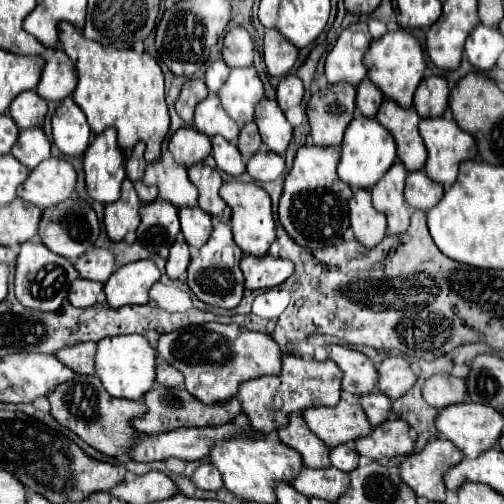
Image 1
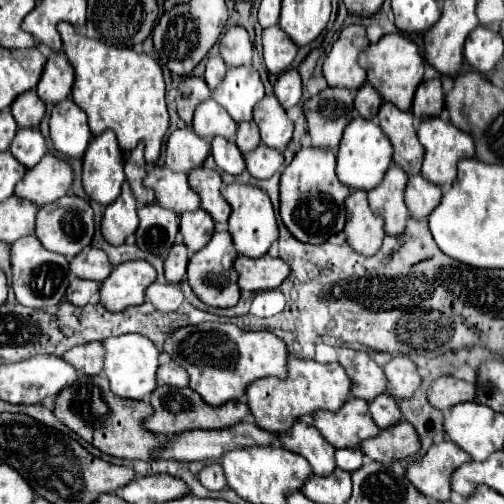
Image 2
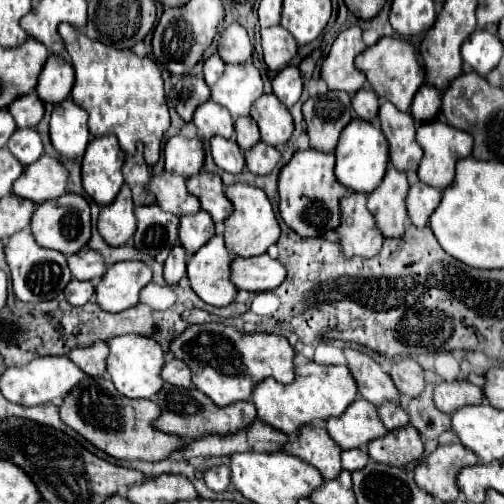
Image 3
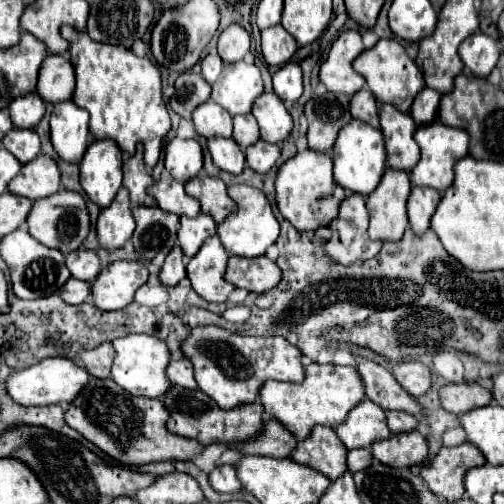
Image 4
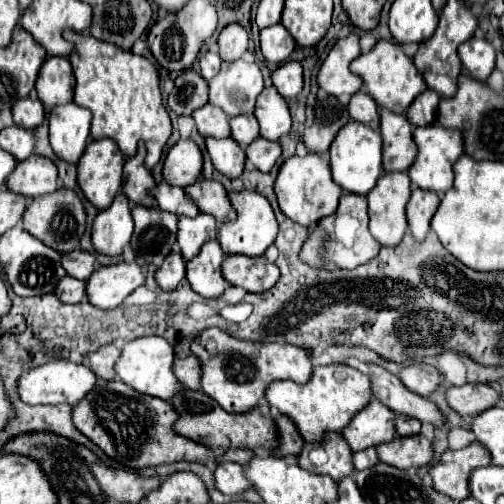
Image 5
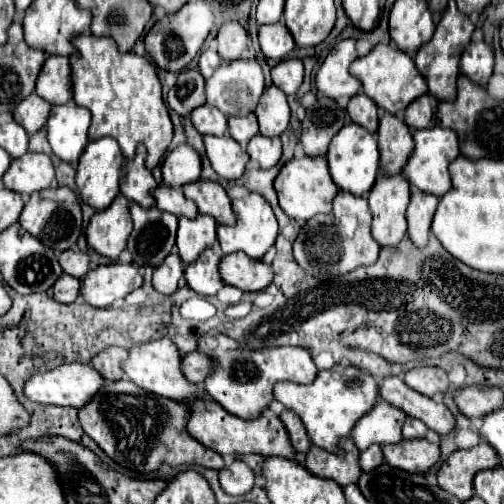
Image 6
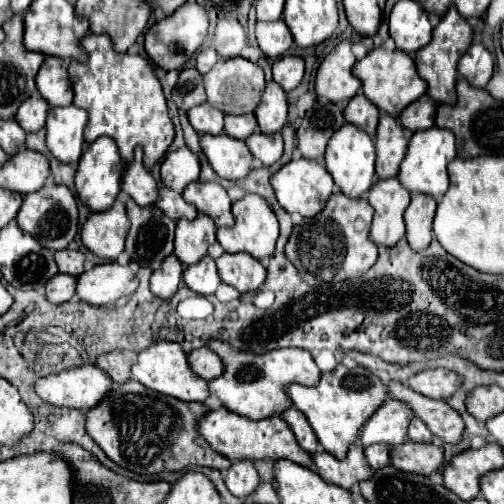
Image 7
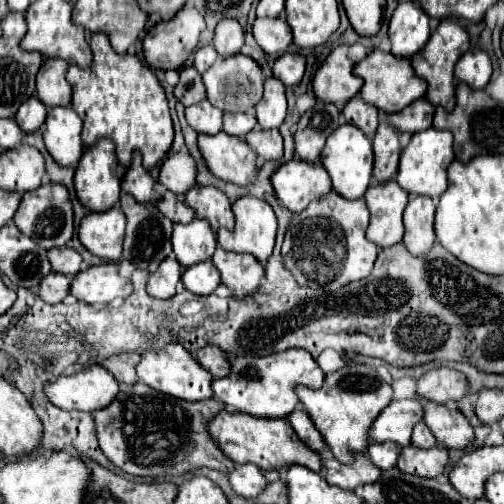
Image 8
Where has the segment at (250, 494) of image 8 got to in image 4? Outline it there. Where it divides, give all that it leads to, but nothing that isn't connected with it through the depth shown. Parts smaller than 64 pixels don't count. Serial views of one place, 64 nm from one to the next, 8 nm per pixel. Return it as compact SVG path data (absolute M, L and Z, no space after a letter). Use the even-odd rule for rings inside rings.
M216 466L214 472L210 474L210 484L216 492L238 492L242 490L242 484L236 476L236 466Z

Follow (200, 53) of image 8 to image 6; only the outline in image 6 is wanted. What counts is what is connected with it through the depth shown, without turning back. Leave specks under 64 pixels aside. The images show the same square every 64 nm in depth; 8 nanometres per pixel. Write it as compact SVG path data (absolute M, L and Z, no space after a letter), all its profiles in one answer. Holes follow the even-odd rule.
M204 50L204 52L200 54L200 58L198 58L198 70L200 70L200 74L202 74L204 78L212 76L212 72L216 70L218 64L220 64L220 56L218 56L216 50Z

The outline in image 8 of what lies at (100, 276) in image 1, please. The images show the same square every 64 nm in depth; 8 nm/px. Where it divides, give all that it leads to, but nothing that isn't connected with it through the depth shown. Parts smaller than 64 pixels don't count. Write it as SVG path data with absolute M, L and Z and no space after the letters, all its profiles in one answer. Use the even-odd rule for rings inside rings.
M52 248L48 250L48 260L52 264L54 272L60 272L64 276L74 276L80 272L82 266L82 256L74 248Z

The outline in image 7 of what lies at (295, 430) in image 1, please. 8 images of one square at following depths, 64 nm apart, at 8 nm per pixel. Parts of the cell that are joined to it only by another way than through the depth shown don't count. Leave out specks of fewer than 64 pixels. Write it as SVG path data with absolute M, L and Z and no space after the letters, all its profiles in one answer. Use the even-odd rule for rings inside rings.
M352 444L348 450L348 456L344 460L336 460L328 452L314 454L312 458L314 458L314 470L328 484L336 484L346 490L350 490L354 484L358 484L362 480L368 480L374 474L366 462L364 448L360 448L360 444Z

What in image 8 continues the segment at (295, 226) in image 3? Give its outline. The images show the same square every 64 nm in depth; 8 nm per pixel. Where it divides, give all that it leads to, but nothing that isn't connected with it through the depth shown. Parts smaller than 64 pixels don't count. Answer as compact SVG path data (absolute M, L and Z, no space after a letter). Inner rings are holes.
M290 160L272 174L278 200L292 212L302 212L314 198L332 190L330 178L320 164Z

